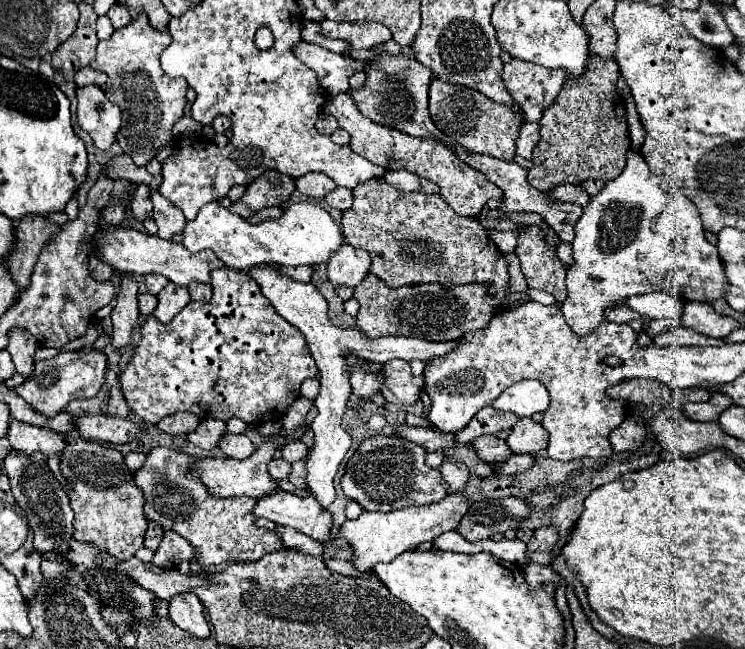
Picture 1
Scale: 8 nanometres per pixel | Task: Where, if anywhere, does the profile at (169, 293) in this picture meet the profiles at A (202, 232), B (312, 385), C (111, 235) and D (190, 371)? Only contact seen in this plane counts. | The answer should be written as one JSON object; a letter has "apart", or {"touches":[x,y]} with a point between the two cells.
{"A":"apart","B":"apart","C":{"touches":[176,284]},"D":{"touches":[172,318]}}

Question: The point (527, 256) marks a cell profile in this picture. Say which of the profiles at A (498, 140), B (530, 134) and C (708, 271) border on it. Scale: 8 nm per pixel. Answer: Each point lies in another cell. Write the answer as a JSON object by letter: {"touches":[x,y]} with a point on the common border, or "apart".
{"A":"apart","B":"apart","C":{"touches":[565,286]}}

